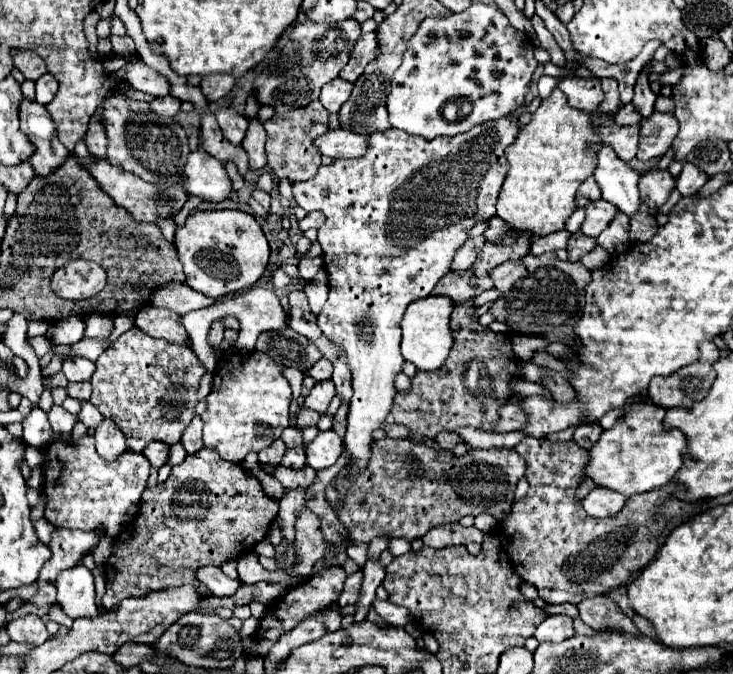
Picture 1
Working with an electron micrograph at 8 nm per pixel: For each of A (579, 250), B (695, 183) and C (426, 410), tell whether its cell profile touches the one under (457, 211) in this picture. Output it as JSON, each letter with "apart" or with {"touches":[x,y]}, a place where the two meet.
{"A":"apart","B":"apart","C":{"touches":[393,401]}}

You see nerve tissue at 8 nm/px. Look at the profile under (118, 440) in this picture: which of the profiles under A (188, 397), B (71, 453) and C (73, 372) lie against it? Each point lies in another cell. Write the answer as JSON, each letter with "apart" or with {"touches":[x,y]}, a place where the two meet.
{"A":{"touches":[119,430]},"B":{"touches":[101,457]},"C":"apart"}

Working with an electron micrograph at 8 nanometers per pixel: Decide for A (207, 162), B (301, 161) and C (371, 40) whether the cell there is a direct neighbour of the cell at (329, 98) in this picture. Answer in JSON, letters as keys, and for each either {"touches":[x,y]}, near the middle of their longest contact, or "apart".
{"A":"apart","B":{"touches":[323,106]},"C":{"touches":[345,79]}}

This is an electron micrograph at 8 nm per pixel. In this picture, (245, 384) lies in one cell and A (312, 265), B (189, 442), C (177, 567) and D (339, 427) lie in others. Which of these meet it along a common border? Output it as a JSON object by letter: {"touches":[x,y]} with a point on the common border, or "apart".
{"A":"apart","B":{"touches":[202,430]},"C":{"touches":[221,455]},"D":"apart"}

